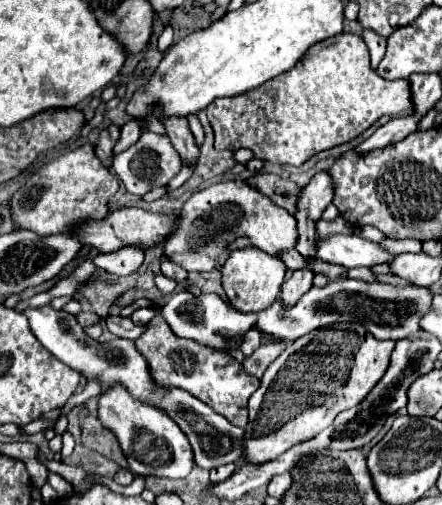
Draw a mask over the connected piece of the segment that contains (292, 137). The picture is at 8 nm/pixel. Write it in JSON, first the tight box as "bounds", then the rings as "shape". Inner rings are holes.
{"bounds":[206,34,414,166],"shape":[[[338,34],[312,46],[296,68],[272,78],[272,82],[264,82],[260,90],[250,90],[248,94],[240,94],[240,98],[216,98],[206,112],[216,134],[216,150],[236,152],[238,148],[250,148],[256,158],[264,158],[266,162],[302,166],[310,156],[360,136],[384,114],[412,116],[414,106],[408,80],[384,80],[370,66],[370,52],[362,36]]]}

